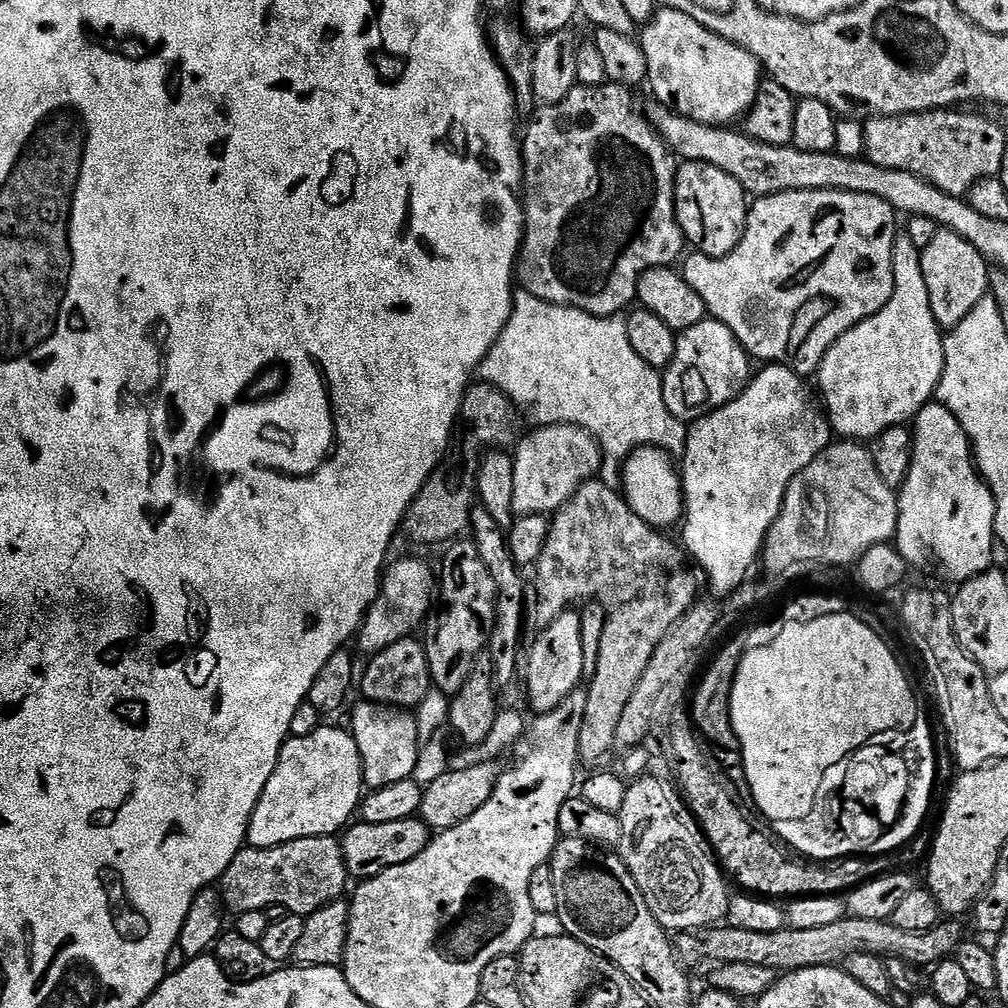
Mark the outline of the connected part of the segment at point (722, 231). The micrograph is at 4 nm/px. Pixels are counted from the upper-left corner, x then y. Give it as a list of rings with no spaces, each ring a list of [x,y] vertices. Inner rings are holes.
[[[689,160],[681,163],[676,170],[676,217],[685,241],[692,244],[701,256],[725,256],[738,246],[744,237],[748,221],[750,197],[742,185],[726,170],[710,166],[706,162]]]

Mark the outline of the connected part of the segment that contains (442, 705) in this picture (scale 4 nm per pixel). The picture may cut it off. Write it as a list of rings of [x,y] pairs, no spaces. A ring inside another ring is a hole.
[[[435,690],[428,692],[426,698],[422,698],[422,702],[415,709],[414,715],[418,722],[418,734],[420,735],[420,753],[418,754],[418,762],[414,766],[411,774],[411,779],[418,781],[421,786],[427,786],[430,782],[435,782],[436,779],[442,778],[442,774],[448,771],[469,769],[470,766],[484,762],[496,760],[502,752],[506,751],[514,742],[518,741],[525,735],[528,728],[527,719],[524,720],[523,716],[516,710],[499,709],[495,716],[494,725],[488,738],[478,747],[468,746],[463,750],[460,755],[456,755],[448,762],[448,752],[444,749],[444,744],[440,740],[432,740],[436,736],[436,731],[441,727],[442,729],[448,723],[448,706],[450,700],[442,692]]]

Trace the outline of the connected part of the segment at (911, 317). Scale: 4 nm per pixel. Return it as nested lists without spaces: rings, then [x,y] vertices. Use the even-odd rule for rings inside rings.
[[[907,234],[897,235],[894,242],[894,254],[892,255],[894,294],[890,294],[890,302],[886,302],[886,306],[882,306],[882,310],[878,310],[878,314],[866,318],[861,324],[856,324],[846,334],[842,334],[842,338],[838,338],[838,342],[834,342],[834,346],[830,346],[830,350],[822,358],[819,370],[814,374],[814,381],[816,380],[817,386],[820,387],[818,396],[819,399],[820,396],[824,399],[822,404],[826,409],[826,417],[831,425],[831,431],[845,441],[871,442],[876,439],[878,434],[882,434],[882,430],[890,430],[899,424],[907,425],[935,397],[936,387],[942,378],[942,370],[944,369],[944,336],[942,335],[940,324],[934,318],[934,310],[930,310],[930,290],[926,290],[926,277],[922,275],[921,251],[922,249],[918,246],[914,246],[914,242],[910,242]]]

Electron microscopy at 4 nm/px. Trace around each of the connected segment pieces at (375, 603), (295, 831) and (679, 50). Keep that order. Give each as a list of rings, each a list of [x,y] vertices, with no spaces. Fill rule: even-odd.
[[[416,556],[394,560],[383,569],[376,598],[369,605],[354,636],[354,644],[367,654],[381,652],[386,650],[386,646],[405,639],[409,635],[408,627],[415,622],[416,616],[423,617],[427,613],[434,596],[433,565],[431,568]]]
[[[321,726],[310,734],[284,741],[274,774],[270,774],[270,782],[266,782],[266,790],[254,806],[251,827],[288,828],[286,836],[290,840],[336,836],[357,815],[365,792],[362,758],[351,731]]]
[[[661,7],[652,21],[643,25],[638,43],[646,54],[647,87],[652,87],[652,92],[656,95],[653,97],[659,103],[665,104],[671,112],[677,112],[686,118],[694,118],[694,122],[732,126],[735,125],[735,120],[736,123],[743,121],[755,104],[762,83],[760,63],[745,48],[731,44],[706,26],[694,22],[690,14],[682,14],[682,10]]]

